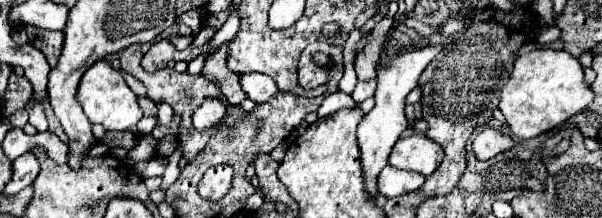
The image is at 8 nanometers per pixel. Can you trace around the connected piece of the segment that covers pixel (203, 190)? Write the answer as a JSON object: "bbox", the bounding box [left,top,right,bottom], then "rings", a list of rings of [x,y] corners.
{"bbox":[198,164,234,200],"rings":[[[220,164],[206,171],[198,184],[198,193],[204,200],[220,200],[232,188],[234,170],[228,164]]]}

